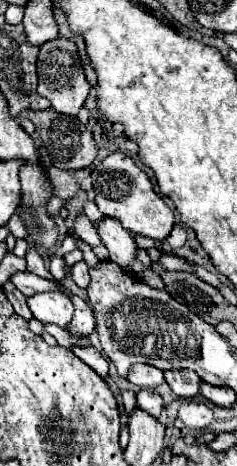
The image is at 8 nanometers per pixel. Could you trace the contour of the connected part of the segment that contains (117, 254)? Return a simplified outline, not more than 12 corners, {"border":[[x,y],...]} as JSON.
{"border":[[117,220],[97,226],[109,260],[127,268],[137,260],[137,242]]}

